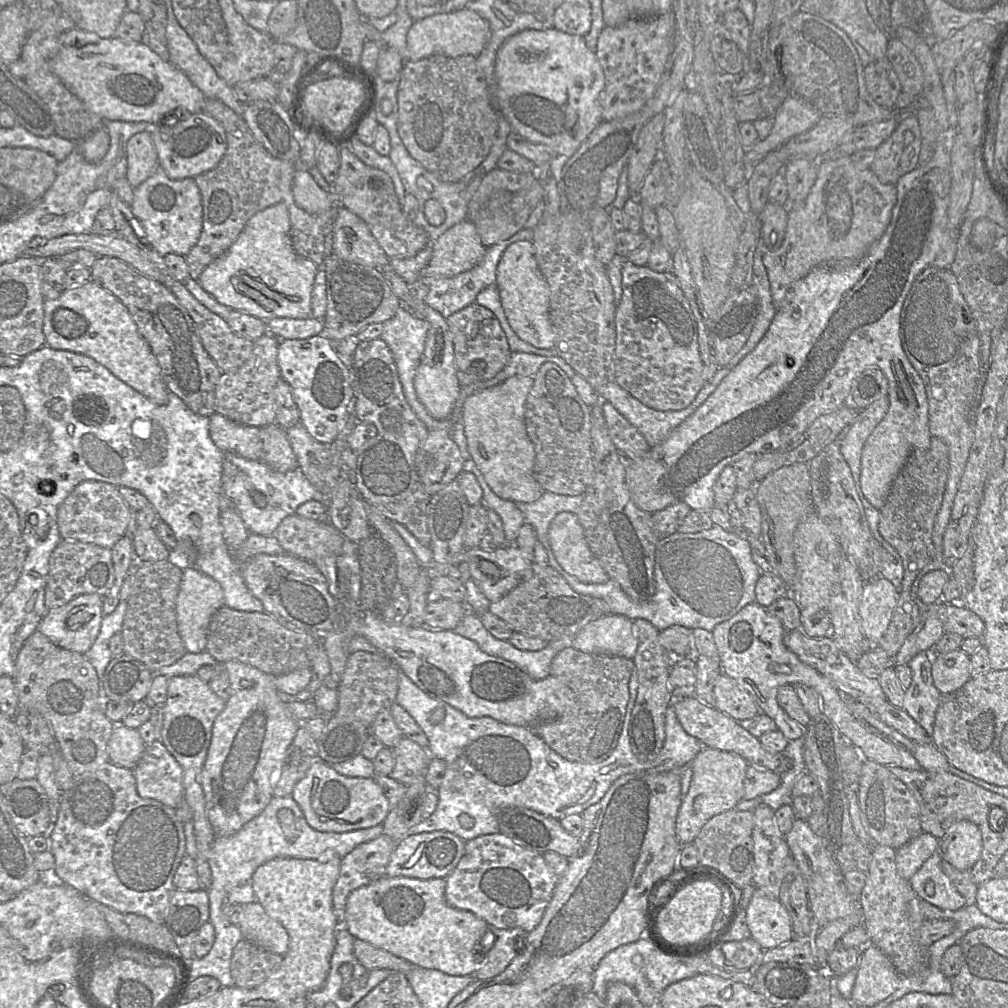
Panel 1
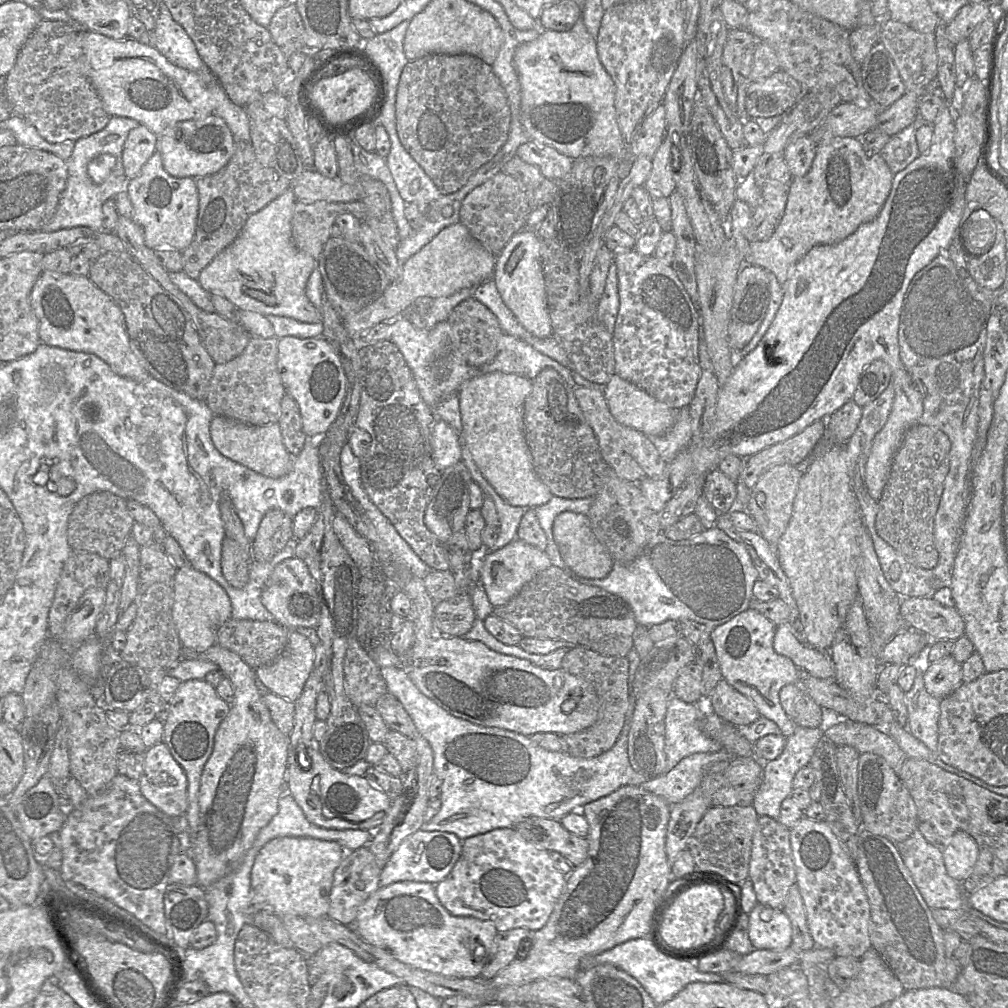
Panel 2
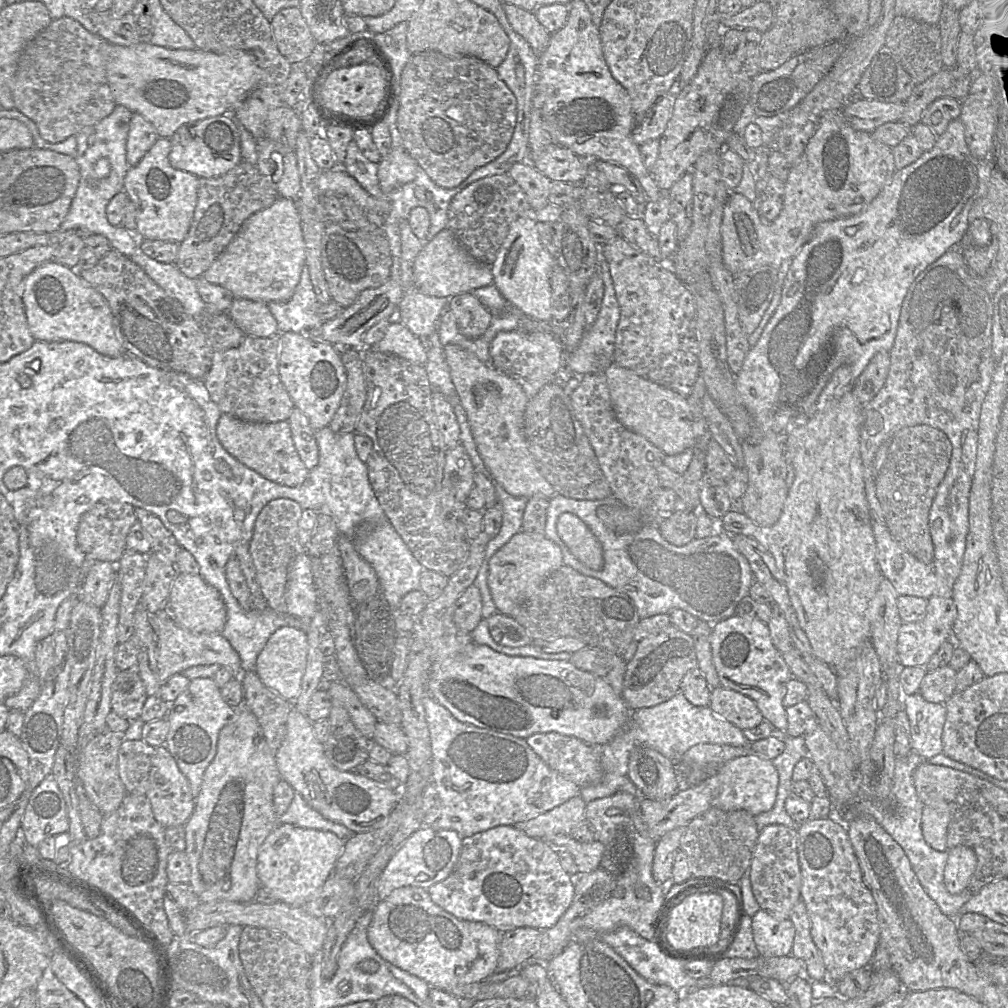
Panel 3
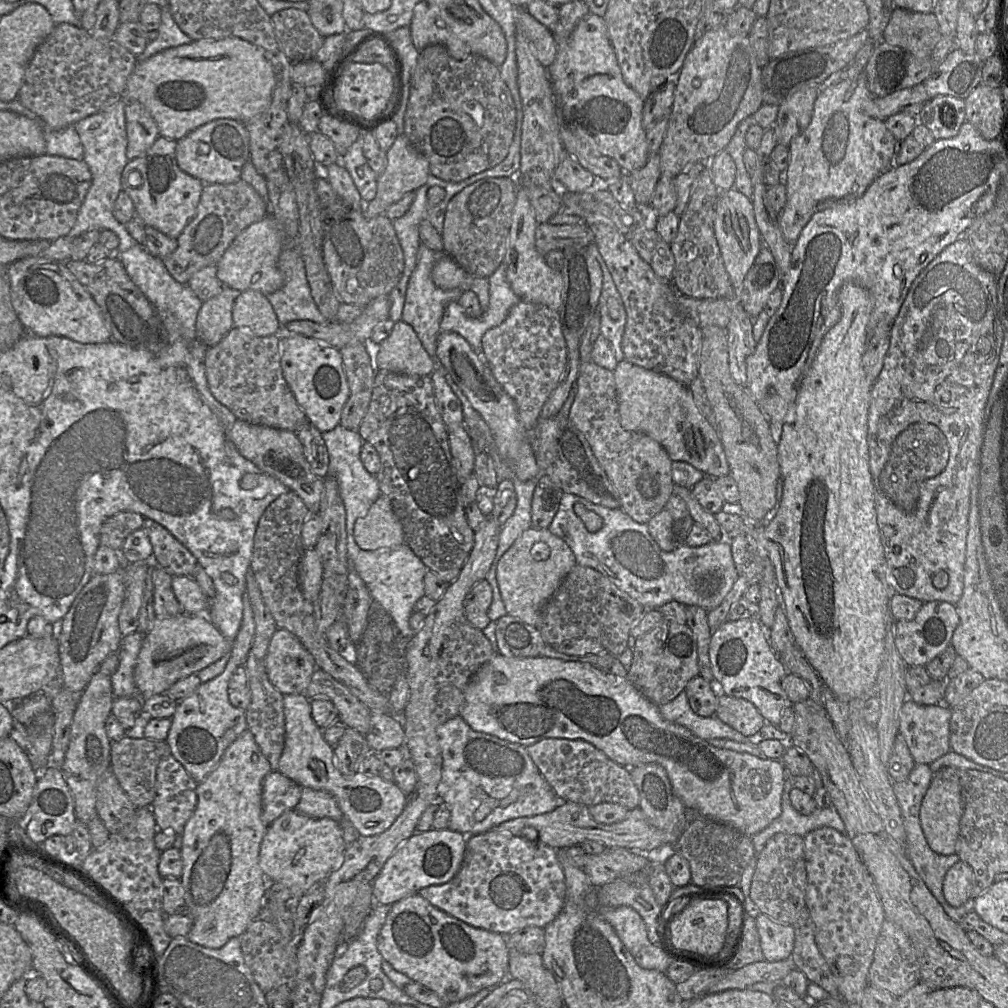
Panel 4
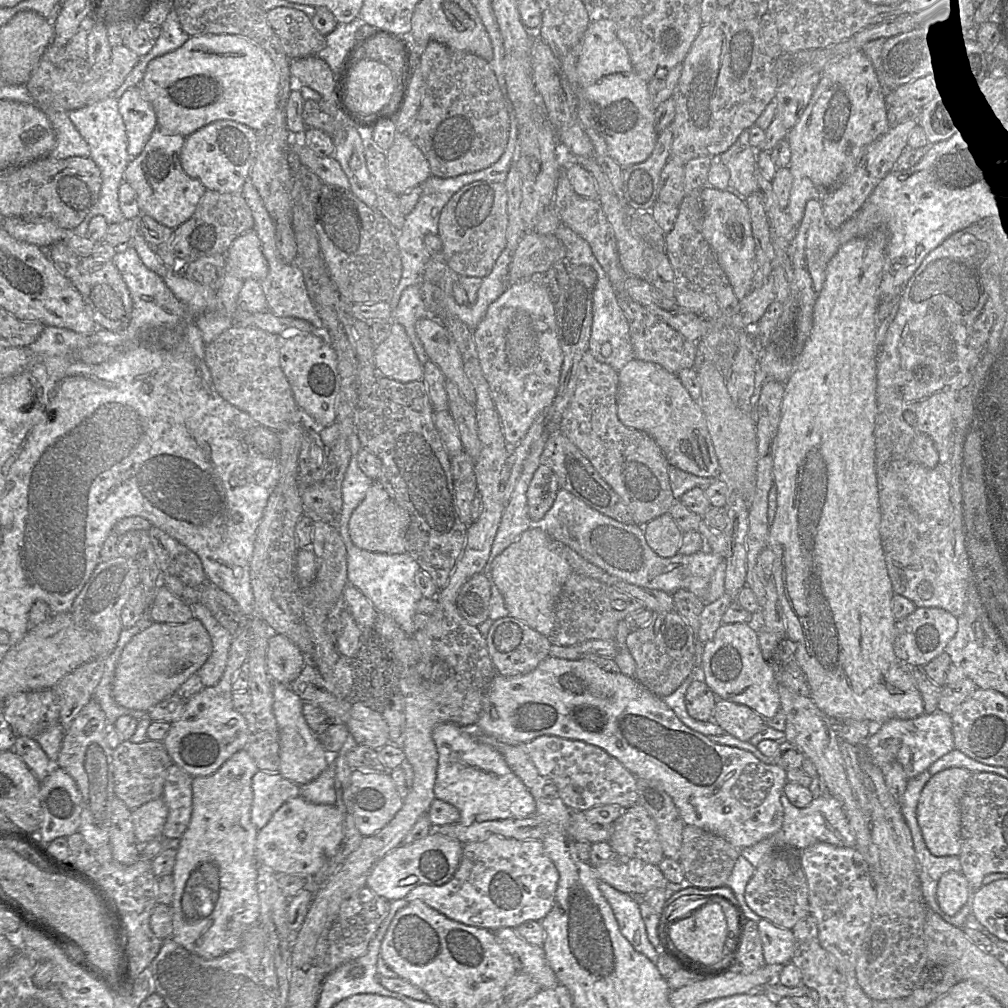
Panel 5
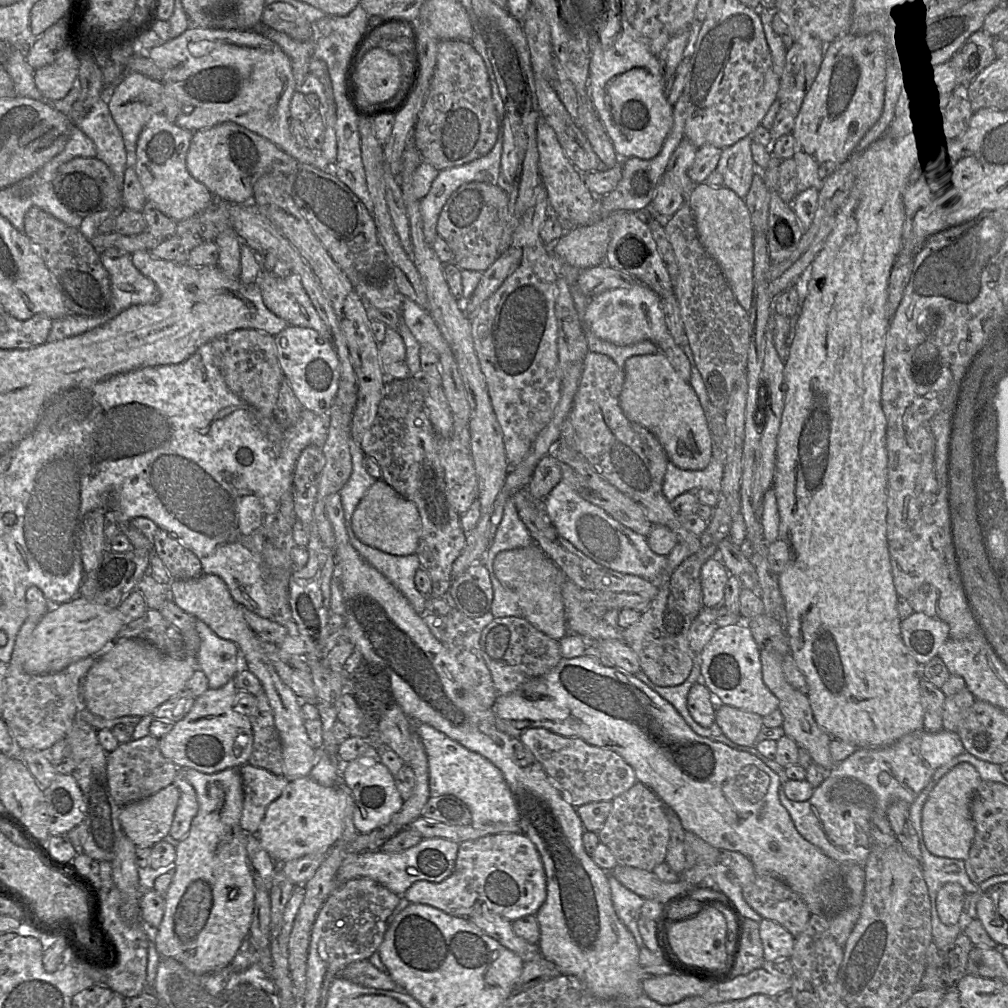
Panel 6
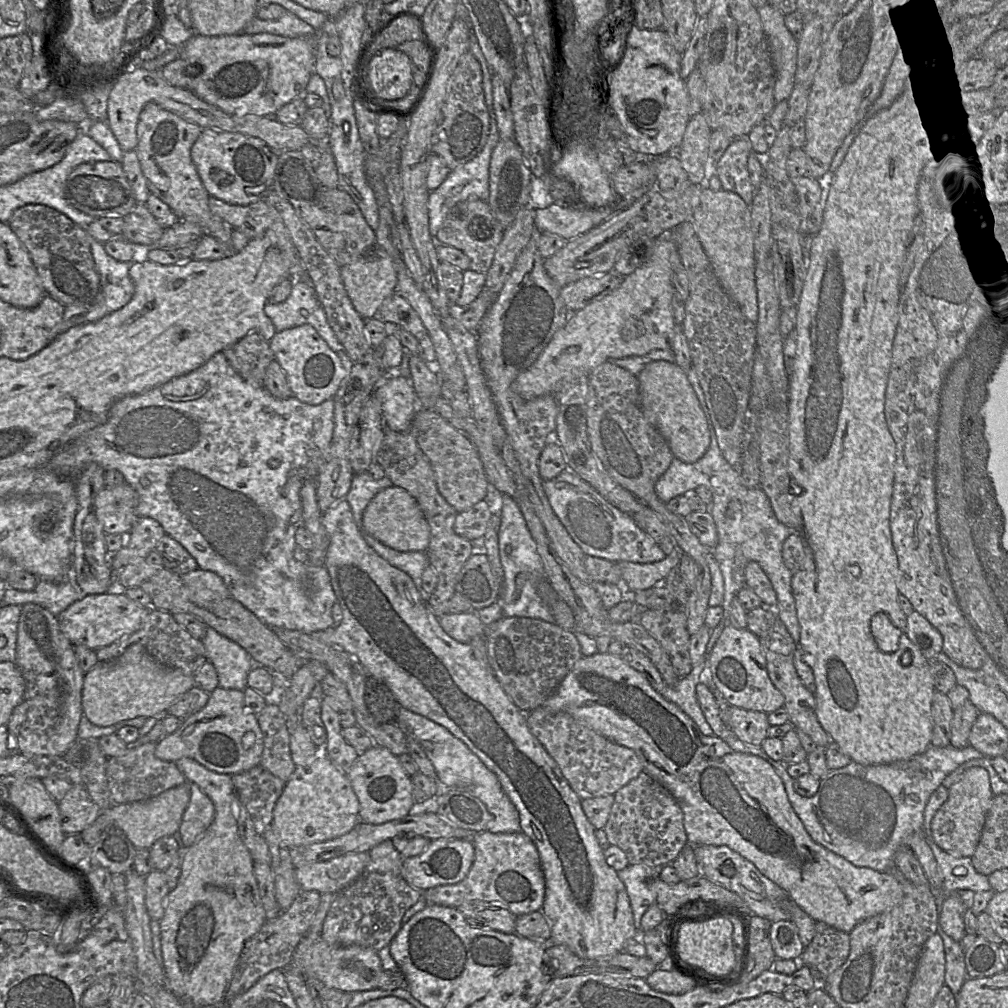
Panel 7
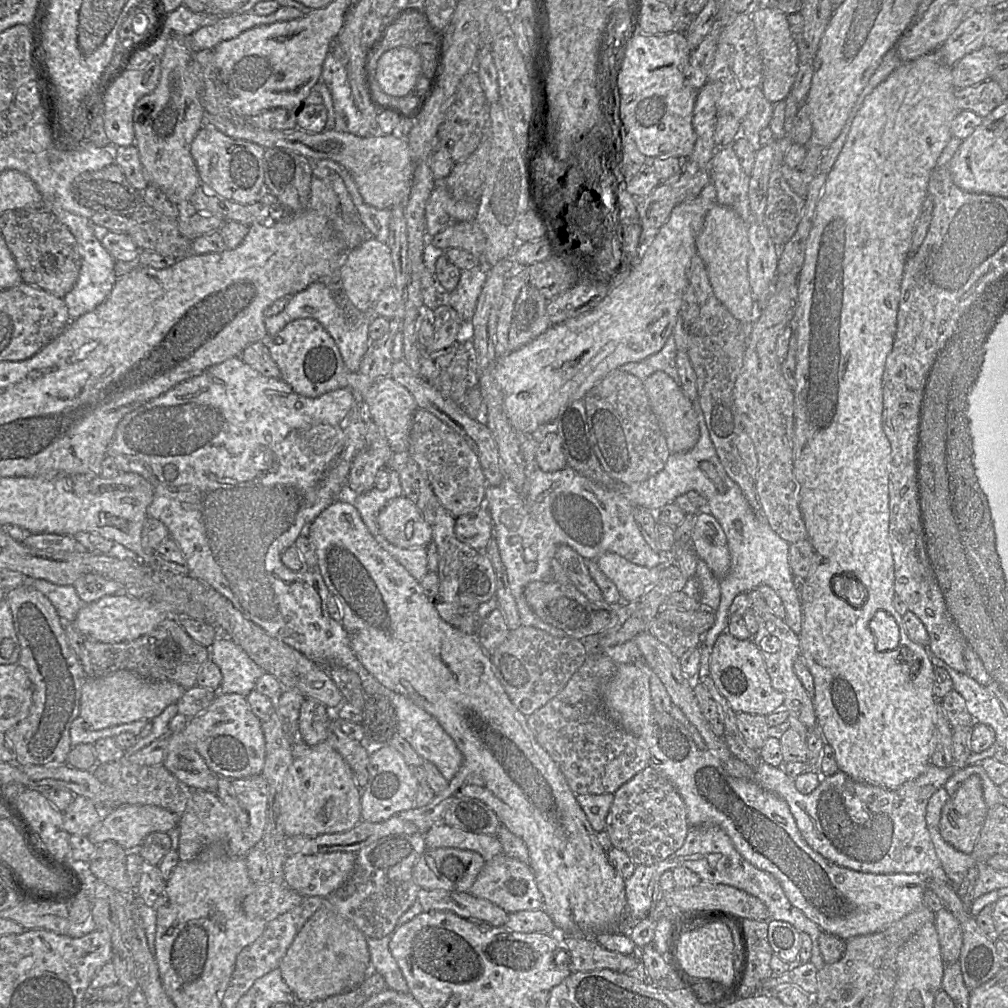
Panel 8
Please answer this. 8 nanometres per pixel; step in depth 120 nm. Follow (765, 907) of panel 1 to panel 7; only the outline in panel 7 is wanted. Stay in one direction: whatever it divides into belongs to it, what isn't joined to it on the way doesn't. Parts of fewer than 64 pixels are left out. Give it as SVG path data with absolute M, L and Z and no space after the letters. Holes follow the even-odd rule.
M791 920L772 922L769 930L775 957L779 959L799 959L804 946L797 926Z

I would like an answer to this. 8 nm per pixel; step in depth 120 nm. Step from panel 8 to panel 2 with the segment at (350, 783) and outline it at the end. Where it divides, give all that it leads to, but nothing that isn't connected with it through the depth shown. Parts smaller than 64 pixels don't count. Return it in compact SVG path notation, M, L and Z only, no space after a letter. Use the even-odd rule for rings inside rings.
M277 837L266 843L255 857L251 886L265 897L276 915L326 917L333 875L347 851L336 841L310 837Z

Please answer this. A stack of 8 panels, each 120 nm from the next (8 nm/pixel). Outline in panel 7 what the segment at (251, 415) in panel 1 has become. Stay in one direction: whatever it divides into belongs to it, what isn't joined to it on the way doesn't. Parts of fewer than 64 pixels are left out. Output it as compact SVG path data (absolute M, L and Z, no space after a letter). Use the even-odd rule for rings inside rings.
M249 333L221 351L233 369L247 382L262 386L265 372L274 359L269 342L258 333Z

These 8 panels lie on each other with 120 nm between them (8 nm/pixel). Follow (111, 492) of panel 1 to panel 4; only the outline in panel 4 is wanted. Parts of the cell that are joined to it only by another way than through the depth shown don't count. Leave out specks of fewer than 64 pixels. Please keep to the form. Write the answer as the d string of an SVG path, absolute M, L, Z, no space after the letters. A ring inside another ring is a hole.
M128 511L114 514L101 526L100 545L120 552L126 537L133 531L143 528L144 519L140 514Z

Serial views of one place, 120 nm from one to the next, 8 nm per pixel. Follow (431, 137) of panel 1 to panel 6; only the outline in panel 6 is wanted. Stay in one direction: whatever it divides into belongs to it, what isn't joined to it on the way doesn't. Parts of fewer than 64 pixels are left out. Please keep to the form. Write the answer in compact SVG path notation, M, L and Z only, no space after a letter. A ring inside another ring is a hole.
M467 40L438 41L434 75L411 139L422 161L440 171L481 158L494 147L501 127L481 55Z

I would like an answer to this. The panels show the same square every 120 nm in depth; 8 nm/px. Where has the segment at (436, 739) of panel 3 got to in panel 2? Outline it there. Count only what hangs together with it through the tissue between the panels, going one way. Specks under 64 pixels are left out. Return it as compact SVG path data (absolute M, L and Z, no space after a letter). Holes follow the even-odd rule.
M378 646L368 651L381 667L388 692L393 694L410 715L419 735L425 738L433 751L433 768L441 779L441 808L429 821L421 826L424 831L454 833L461 840L483 834L497 828L513 827L516 823L531 816L560 820L572 811L580 811L587 803L606 796L624 785L640 786L652 779L636 772L629 761L627 744L630 722L636 706L636 697L629 695L629 707L621 733L613 747L593 758L570 756L562 751L544 749L528 736L514 731L486 727L455 717L424 695L411 680L407 671L406 657L400 657L389 646Z

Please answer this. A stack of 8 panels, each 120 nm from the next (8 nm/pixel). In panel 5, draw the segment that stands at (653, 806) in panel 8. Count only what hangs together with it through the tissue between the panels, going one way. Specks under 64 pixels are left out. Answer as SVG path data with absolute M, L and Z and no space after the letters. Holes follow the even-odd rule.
M637 803L611 824L607 841L615 854L658 865L664 858L654 819Z

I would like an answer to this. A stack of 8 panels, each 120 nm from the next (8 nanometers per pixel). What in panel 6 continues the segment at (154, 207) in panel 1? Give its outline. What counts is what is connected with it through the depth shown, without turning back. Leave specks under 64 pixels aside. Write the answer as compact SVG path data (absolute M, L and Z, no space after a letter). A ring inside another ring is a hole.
M163 113L154 114L141 131L130 160L146 201L154 203L163 214L176 222L192 217L213 201L207 187L194 179L186 168L186 154L193 133L174 125Z

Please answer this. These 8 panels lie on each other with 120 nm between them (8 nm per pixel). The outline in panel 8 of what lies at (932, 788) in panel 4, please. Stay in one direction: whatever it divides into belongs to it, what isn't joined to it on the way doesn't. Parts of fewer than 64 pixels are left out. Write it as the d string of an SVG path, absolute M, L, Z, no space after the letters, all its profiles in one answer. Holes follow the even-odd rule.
M976 775L967 778L942 809L939 822L942 838L956 850L971 854L988 810L981 779Z

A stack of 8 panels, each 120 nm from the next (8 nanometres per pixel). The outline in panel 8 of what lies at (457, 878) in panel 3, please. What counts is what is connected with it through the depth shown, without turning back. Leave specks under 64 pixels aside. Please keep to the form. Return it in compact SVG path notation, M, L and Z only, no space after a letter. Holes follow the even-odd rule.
M500 853L484 863L468 892L474 897L490 901L509 914L525 910L538 910L543 905L543 898L530 866L504 853Z

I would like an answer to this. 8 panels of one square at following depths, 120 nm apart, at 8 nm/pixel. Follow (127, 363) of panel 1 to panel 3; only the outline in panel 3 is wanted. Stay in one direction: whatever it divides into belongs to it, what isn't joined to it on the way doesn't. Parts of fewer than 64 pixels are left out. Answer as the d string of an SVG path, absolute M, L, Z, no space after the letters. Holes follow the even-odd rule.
M54 261L40 265L26 277L22 301L29 330L36 341L81 342L106 356L119 357L126 354L115 332L108 302L75 269Z

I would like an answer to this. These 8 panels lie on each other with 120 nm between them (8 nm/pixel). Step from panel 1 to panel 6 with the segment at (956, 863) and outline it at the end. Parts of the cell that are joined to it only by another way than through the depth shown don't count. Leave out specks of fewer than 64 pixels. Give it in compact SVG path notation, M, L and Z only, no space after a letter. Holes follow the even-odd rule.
M946 883L936 896L937 913L945 925L955 925L960 920L967 893L957 883Z

